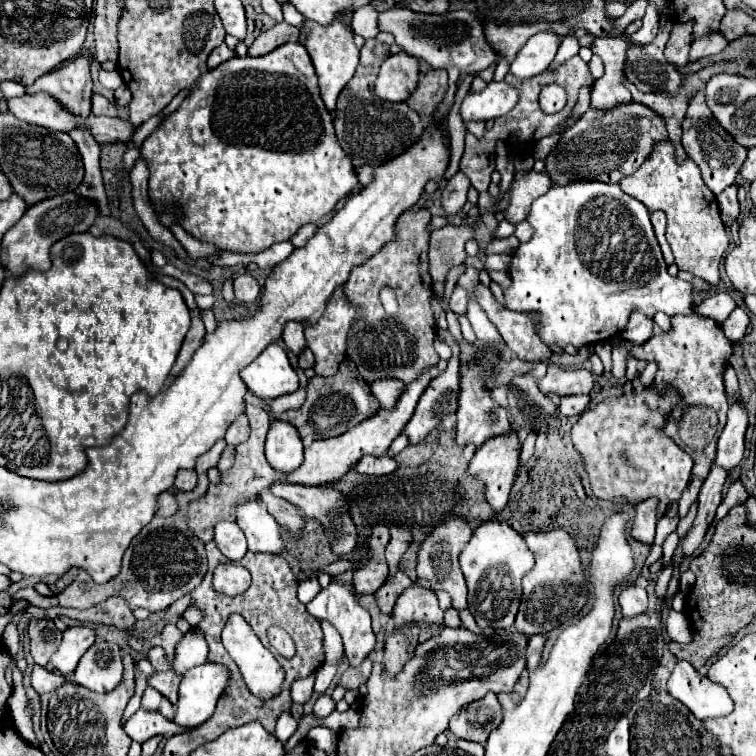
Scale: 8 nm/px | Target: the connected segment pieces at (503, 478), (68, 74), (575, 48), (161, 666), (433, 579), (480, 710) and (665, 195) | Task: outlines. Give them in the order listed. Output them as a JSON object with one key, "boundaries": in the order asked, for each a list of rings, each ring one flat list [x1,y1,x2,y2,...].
{"boundaries":[[[515,432,487,440,481,448,477,448,469,464,469,474,485,486,483,496,495,512,501,512,507,504,517,466,519,440]],[[75,56,75,60,65,62,63,68,47,72,47,76,35,80,25,88,25,92,47,92,55,100,59,100,59,104,63,104,63,108,67,108,67,112,71,112,73,116,87,118,91,114,89,64,91,56]],[[565,38,563,42,561,42,561,46,559,46,559,52,557,52,557,56,555,56,555,60,553,60,553,64,549,66,549,70,555,70,559,64,563,64,565,60,563,58,571,58,573,54,577,54,579,52,579,42,575,40,575,38]],[[151,648,149,654,147,654,147,658,149,658,149,662,153,664,153,668,155,668,157,672,171,668,171,662,169,662,169,658,165,656,163,648]],[[449,518,445,524,435,528,427,540,421,544,419,556,417,556,417,576,421,580,427,580,433,590,445,590,451,596,451,604,457,612,467,610,467,584,463,578,463,572,459,568,459,552,467,546,471,540,473,530,469,524,461,518]],[[487,694,461,708,449,722,449,730,463,740,473,740,485,744,489,732,501,722,501,706,495,694]],[[659,140,653,152,639,166,637,172,619,180,625,194,643,202,651,212,663,210,667,214,667,242,673,250,679,270,689,270,709,284,719,282,719,262,729,246,729,236,719,216,717,198,703,184,697,164,687,156,683,164,675,162,675,144,671,140]]]}

